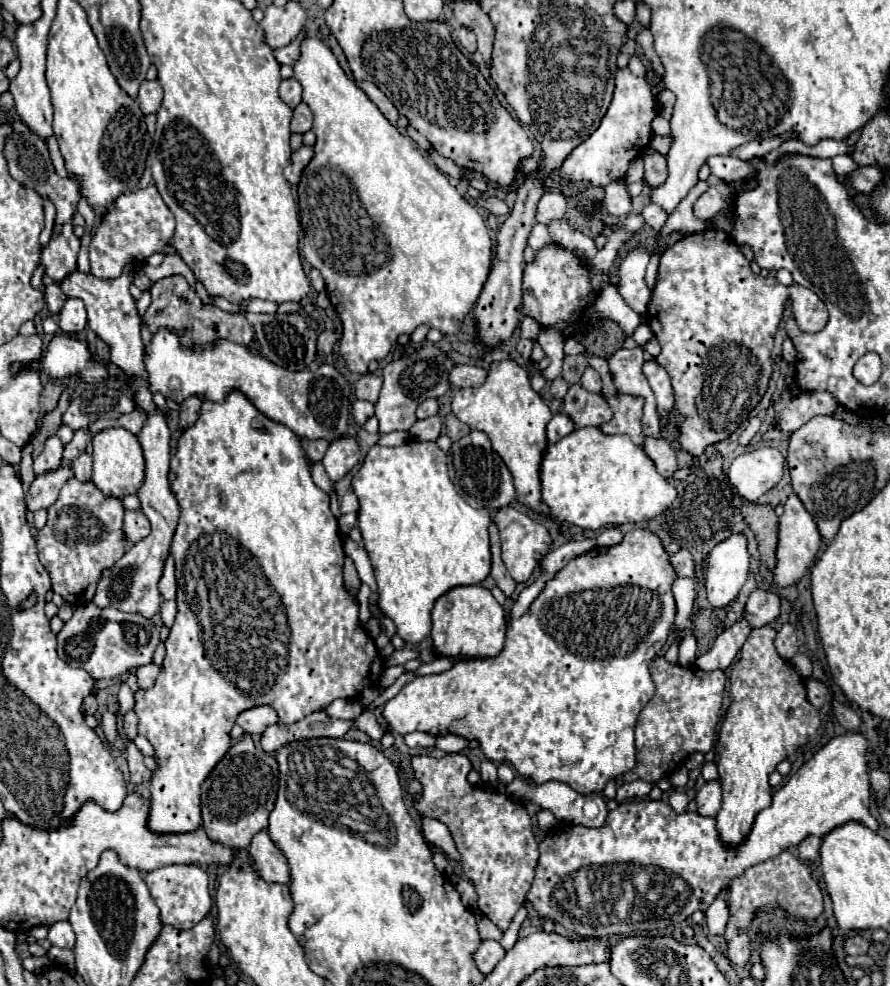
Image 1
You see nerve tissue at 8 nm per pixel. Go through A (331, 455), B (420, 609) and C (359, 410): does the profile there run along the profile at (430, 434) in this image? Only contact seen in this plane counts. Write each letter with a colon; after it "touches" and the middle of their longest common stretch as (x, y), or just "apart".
A: apart
B: touches (422, 440)
C: apart

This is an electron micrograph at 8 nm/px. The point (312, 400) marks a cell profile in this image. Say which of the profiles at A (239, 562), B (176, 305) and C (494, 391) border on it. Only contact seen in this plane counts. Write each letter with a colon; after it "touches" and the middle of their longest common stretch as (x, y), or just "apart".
A: touches (257, 410)
B: touches (201, 343)
C: apart

